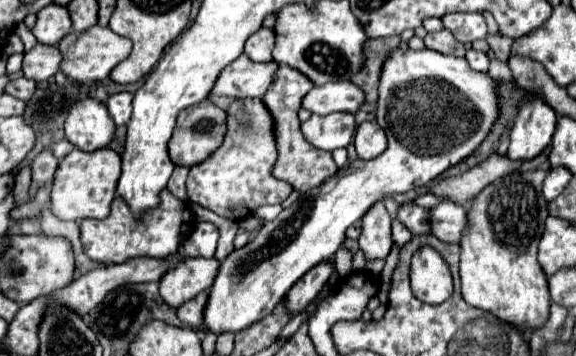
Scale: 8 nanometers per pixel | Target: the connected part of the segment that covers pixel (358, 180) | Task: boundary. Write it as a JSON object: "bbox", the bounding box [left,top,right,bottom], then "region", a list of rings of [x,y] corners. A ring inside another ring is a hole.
{"bbox":[204,49,500,335],"region":[[[396,49],[390,53],[380,77],[380,97],[378,97],[378,125],[388,135],[386,153],[364,161],[356,159],[346,167],[340,167],[336,175],[328,177],[322,185],[302,193],[296,203],[284,209],[272,223],[266,223],[262,231],[242,249],[232,251],[220,265],[218,277],[210,289],[208,305],[204,311],[204,329],[214,331],[216,335],[222,331],[236,333],[254,321],[266,317],[274,305],[290,291],[290,287],[314,265],[330,259],[338,247],[346,239],[346,229],[360,221],[374,203],[384,197],[406,193],[414,187],[430,185],[438,175],[448,171],[450,167],[462,163],[470,157],[480,143],[492,131],[498,115],[500,115],[500,97],[498,97],[500,81],[490,77],[488,73],[480,73],[468,67],[466,59],[442,55],[430,49],[422,51],[402,51]]]}

